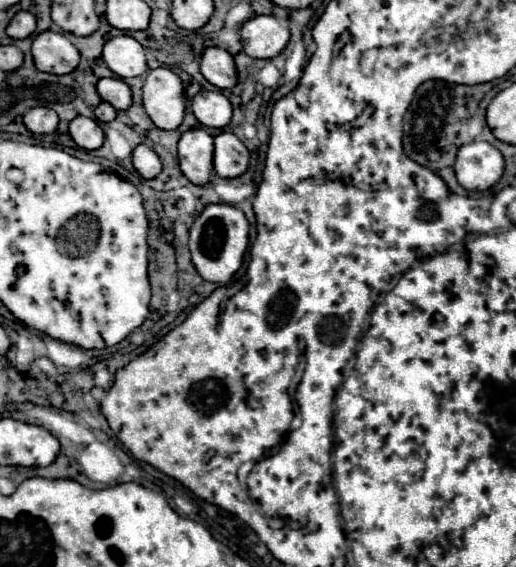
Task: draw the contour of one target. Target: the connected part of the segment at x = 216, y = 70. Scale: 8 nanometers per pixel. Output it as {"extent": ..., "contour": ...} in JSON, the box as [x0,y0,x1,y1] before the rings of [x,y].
{"extent":[200,47,238,89],"contour":[[[210,47],[204,51],[200,71],[218,89],[230,89],[238,83],[234,59],[228,51],[224,51],[220,47]]]}

